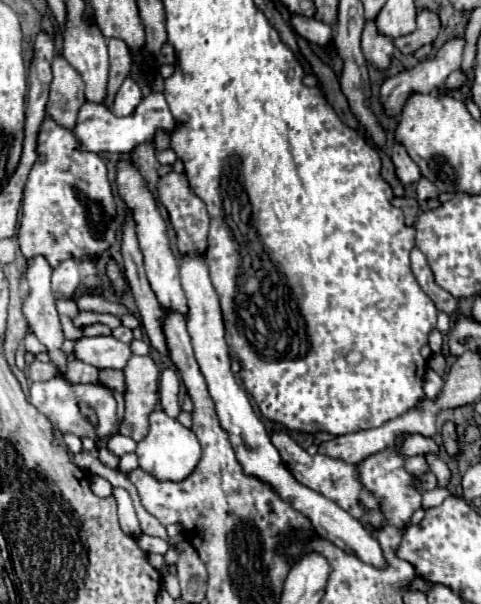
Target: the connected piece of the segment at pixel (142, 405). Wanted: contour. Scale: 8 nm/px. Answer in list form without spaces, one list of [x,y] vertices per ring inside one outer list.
[[[132,355],[128,365],[124,367],[126,375],[126,411],[124,423],[120,425],[120,433],[126,437],[146,437],[148,417],[158,401],[158,377],[160,371],[152,357]]]

